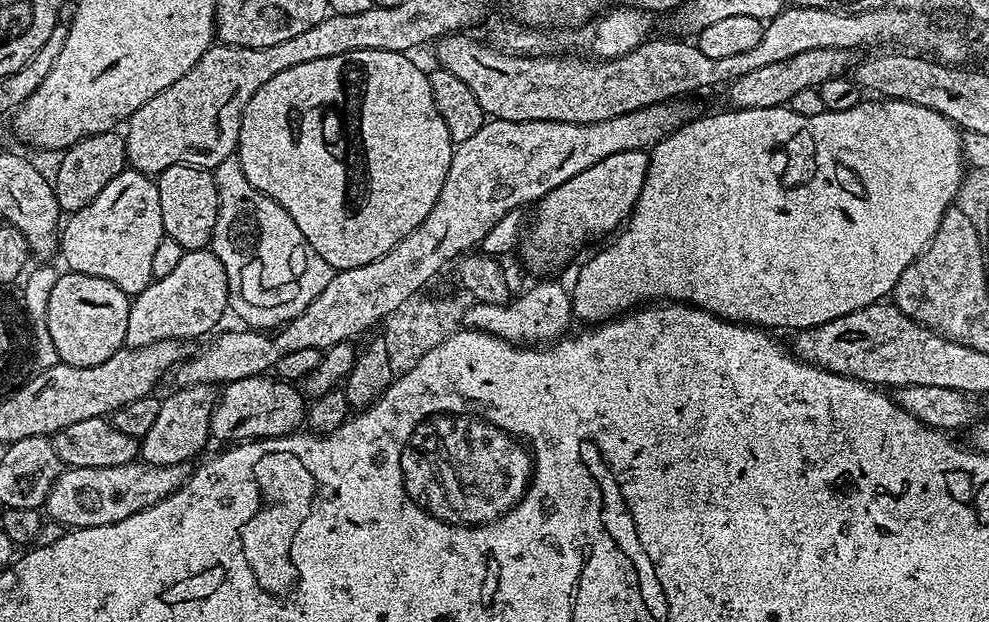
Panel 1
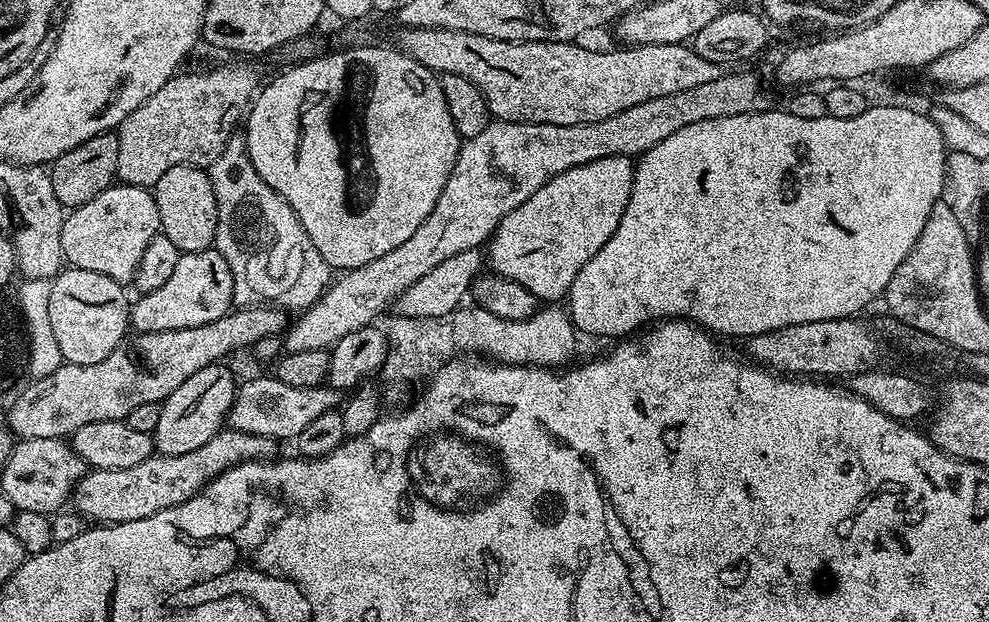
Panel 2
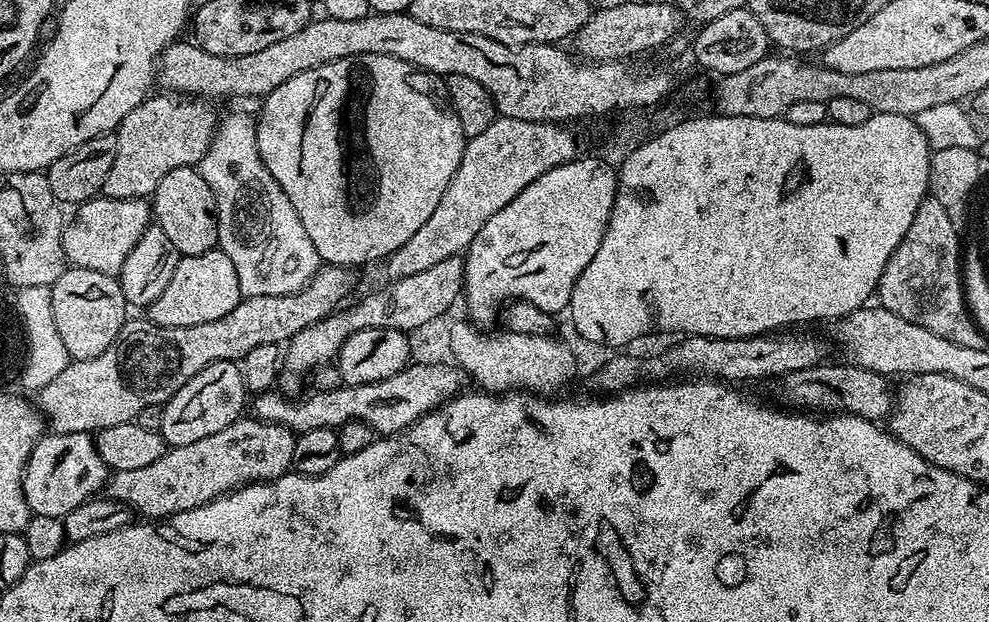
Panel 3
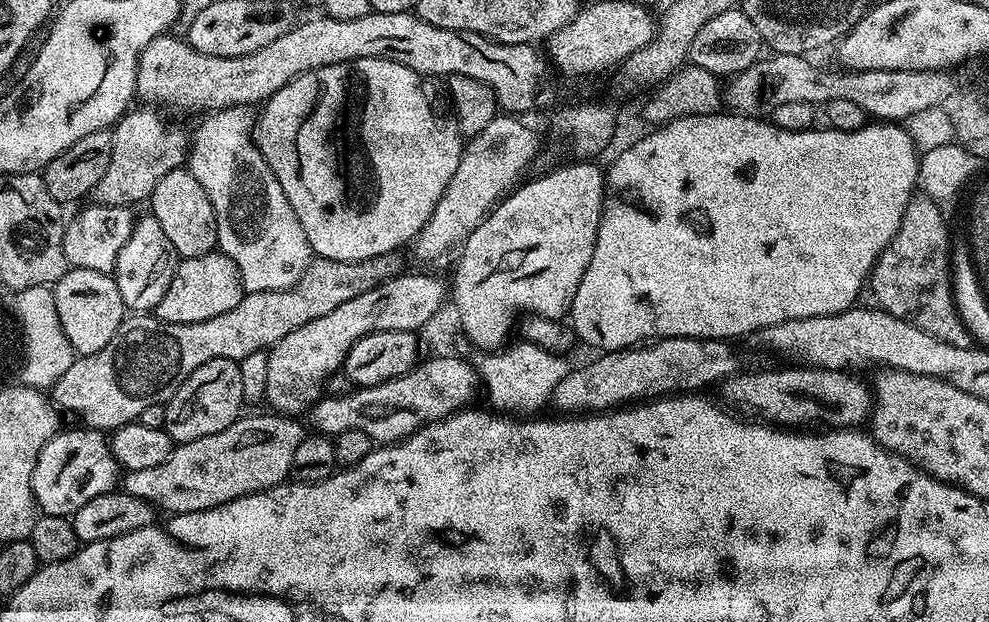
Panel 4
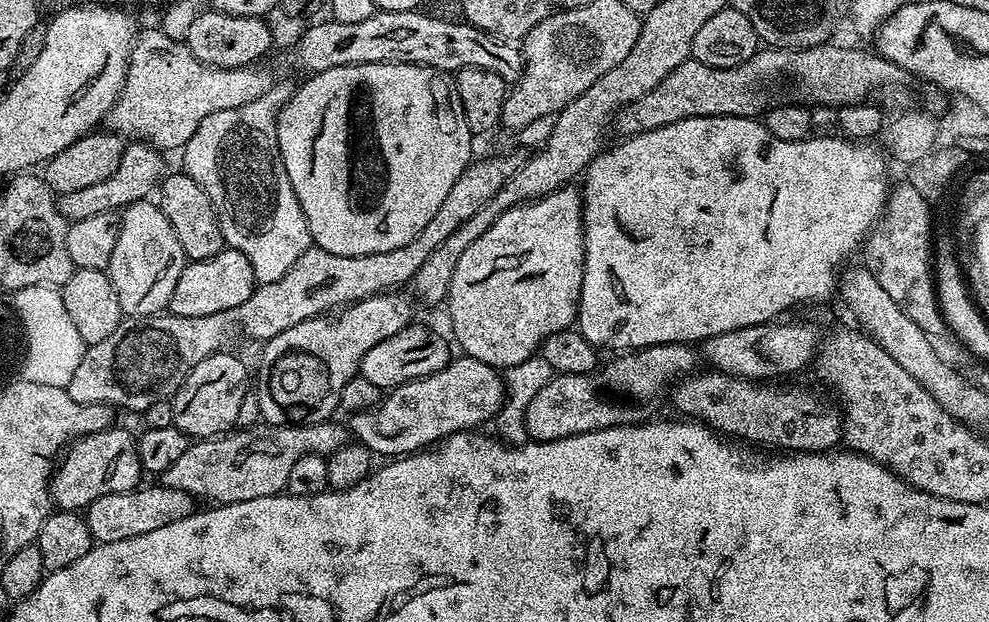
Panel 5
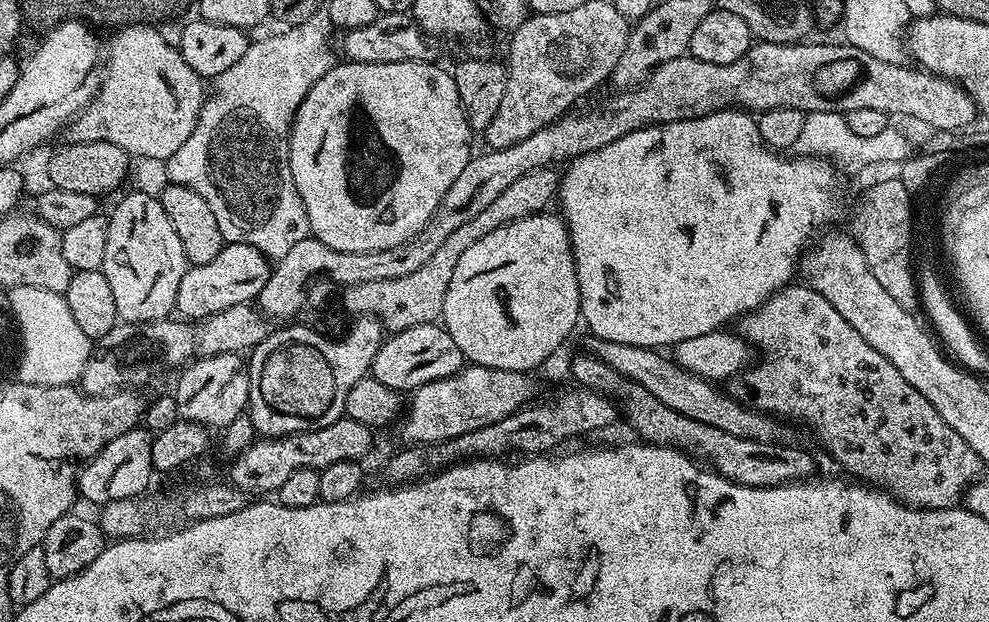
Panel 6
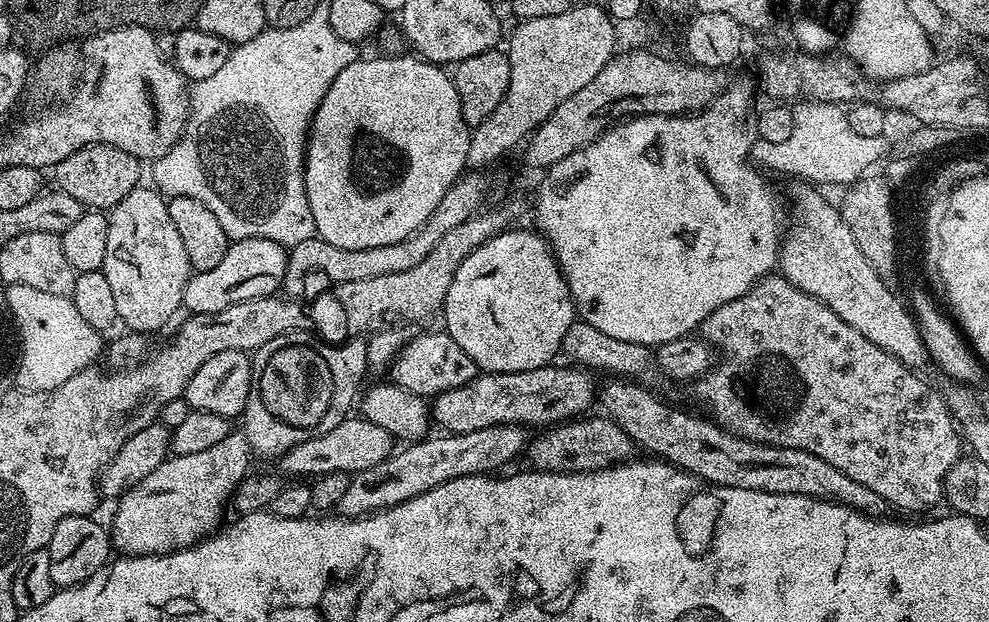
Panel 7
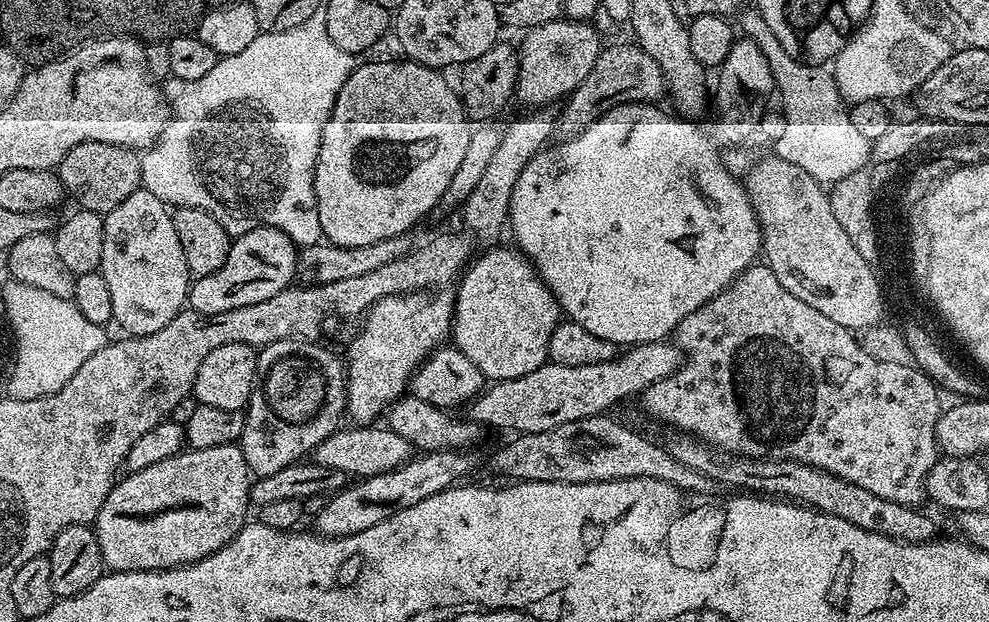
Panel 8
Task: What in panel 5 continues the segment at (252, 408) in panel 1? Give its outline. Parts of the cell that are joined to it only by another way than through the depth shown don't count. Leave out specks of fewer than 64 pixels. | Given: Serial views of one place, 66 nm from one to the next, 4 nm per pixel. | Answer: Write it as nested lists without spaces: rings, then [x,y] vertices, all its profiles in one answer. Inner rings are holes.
[[[460,354],[442,370],[391,389],[371,410],[351,413],[346,428],[377,457],[399,458],[427,449],[455,432],[479,429],[484,426],[480,424],[495,419],[504,403],[505,377],[486,362]]]

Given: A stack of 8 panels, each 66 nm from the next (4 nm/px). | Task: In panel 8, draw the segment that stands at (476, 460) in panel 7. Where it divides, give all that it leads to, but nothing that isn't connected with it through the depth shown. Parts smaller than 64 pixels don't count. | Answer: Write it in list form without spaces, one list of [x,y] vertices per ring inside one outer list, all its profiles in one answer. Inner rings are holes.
[[[472,450],[420,452],[394,470],[357,479],[325,499],[322,510],[318,510],[314,517],[315,531],[321,536],[334,537],[370,530],[370,526],[378,526],[378,522],[390,518],[398,510],[406,506],[418,506],[422,498],[430,498],[434,494],[445,492],[447,488],[468,478],[463,476],[470,475],[472,467],[473,472],[477,467],[476,454]]]

